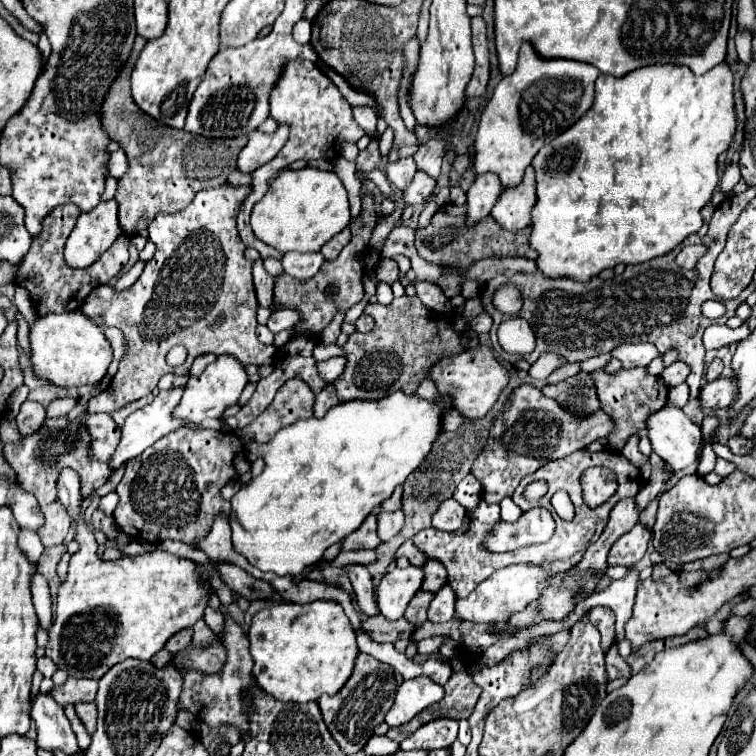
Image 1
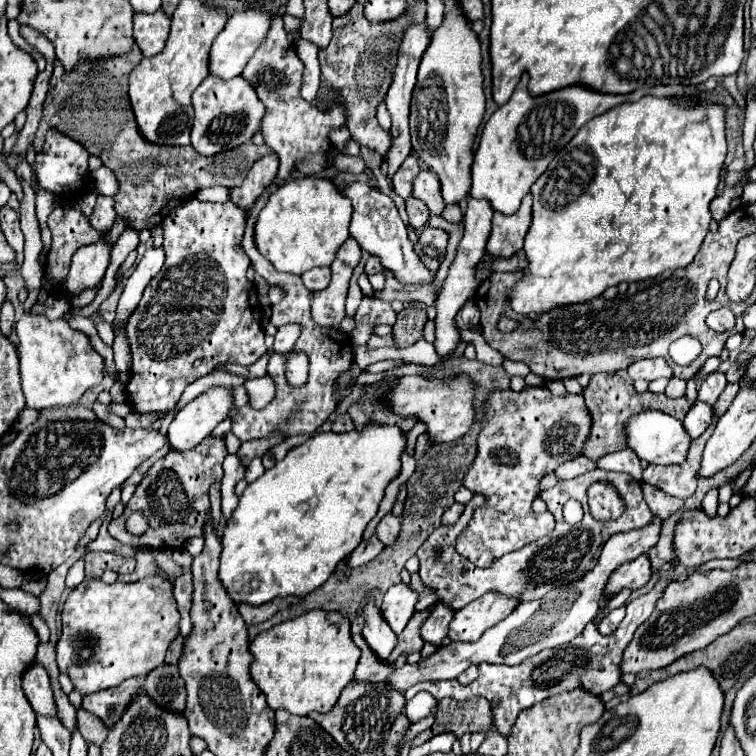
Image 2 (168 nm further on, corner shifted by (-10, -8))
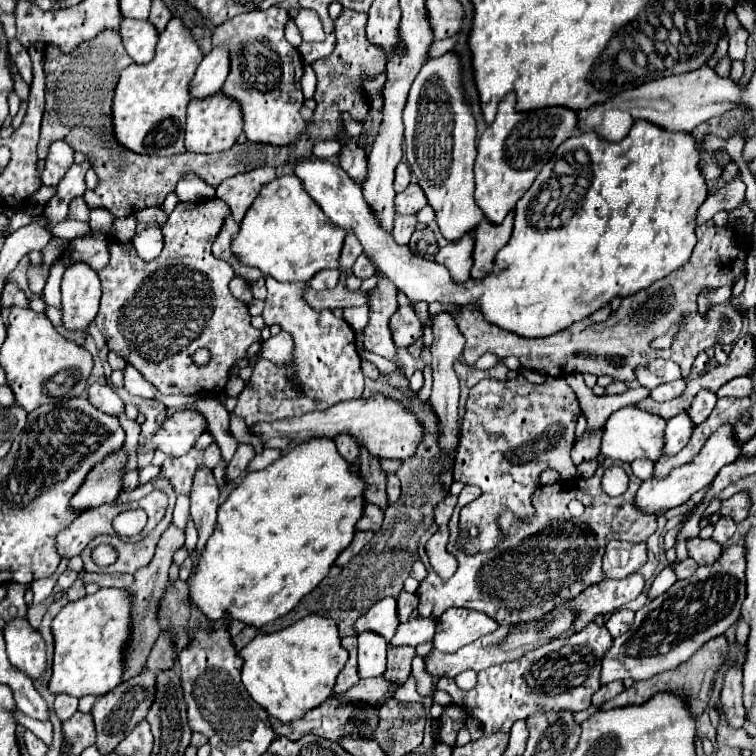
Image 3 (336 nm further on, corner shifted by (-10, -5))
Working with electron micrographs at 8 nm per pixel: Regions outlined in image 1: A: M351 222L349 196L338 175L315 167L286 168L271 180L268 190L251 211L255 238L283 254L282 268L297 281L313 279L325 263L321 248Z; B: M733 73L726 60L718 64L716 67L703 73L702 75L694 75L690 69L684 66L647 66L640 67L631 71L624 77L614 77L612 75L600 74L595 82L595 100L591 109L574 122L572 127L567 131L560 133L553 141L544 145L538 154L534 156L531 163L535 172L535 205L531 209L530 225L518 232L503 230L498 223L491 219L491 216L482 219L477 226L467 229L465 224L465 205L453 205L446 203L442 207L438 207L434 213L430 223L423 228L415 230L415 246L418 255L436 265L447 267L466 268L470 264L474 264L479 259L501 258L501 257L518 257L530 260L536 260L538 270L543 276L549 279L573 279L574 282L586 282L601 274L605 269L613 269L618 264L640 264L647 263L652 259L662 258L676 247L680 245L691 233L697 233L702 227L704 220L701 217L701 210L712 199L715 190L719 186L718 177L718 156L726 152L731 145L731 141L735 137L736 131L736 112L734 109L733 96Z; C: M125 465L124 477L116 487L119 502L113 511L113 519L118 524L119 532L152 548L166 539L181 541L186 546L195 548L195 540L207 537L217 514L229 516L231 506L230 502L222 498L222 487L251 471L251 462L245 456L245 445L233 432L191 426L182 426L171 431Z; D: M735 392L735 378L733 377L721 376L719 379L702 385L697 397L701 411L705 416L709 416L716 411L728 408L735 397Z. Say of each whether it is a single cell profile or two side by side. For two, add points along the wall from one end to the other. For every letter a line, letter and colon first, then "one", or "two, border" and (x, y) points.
A: two, border (320, 252), (289, 251), (283, 254)
B: two, border (529, 226), (528, 244), (537, 253), (536, 259)
C: one
D: one

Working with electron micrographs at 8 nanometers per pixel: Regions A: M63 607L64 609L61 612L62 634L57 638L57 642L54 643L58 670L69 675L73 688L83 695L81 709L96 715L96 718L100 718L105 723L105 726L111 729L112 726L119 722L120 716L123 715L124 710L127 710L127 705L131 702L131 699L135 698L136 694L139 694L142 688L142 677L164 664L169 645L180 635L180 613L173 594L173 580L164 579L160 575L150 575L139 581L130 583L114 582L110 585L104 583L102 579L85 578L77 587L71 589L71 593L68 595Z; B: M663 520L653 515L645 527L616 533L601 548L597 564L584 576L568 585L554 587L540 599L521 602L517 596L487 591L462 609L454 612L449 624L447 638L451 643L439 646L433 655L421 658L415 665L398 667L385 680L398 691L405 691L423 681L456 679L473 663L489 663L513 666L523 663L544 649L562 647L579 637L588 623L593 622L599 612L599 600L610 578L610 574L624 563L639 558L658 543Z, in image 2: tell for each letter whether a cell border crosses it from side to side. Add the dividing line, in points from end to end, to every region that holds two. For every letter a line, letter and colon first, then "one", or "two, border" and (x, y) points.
A: two, border (141, 679), (128, 677), (118, 685), (83, 696)
B: two, border (521, 602), (505, 618), (489, 627), (477, 639), (471, 641), (451, 641)

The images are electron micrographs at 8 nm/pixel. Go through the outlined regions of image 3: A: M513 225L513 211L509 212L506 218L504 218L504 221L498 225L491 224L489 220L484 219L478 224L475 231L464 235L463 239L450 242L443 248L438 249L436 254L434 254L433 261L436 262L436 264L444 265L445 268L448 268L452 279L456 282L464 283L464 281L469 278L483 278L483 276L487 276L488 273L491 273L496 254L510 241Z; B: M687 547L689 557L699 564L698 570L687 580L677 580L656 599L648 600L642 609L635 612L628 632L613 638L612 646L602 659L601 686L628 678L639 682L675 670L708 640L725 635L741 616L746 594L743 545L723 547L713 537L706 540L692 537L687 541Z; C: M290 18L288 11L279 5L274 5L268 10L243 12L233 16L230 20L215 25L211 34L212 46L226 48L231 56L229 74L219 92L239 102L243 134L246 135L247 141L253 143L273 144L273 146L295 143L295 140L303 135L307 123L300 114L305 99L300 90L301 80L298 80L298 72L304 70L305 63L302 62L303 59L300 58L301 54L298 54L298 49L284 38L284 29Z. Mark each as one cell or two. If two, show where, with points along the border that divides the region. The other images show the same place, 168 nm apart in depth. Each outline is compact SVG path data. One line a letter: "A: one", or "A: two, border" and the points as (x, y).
A: two, border (475, 231), (473, 233), (471, 250), (470, 277)
B: two, border (723, 547), (719, 557), (712, 563), (699, 565)
C: one

